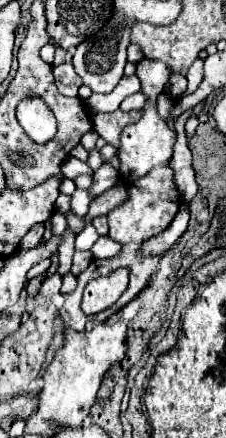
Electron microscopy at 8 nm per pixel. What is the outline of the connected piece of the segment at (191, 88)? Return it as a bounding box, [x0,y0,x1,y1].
[184,59,204,95]

